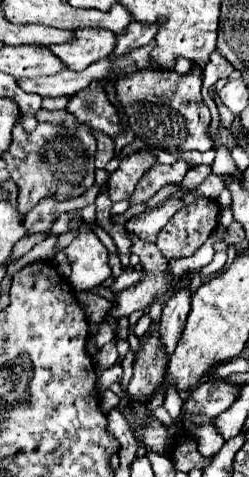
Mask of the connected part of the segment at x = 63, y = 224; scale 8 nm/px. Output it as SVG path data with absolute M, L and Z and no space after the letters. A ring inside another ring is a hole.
M62 213L59 215L55 223L50 229L50 236L53 234L63 234L69 231L70 218L68 213Z

